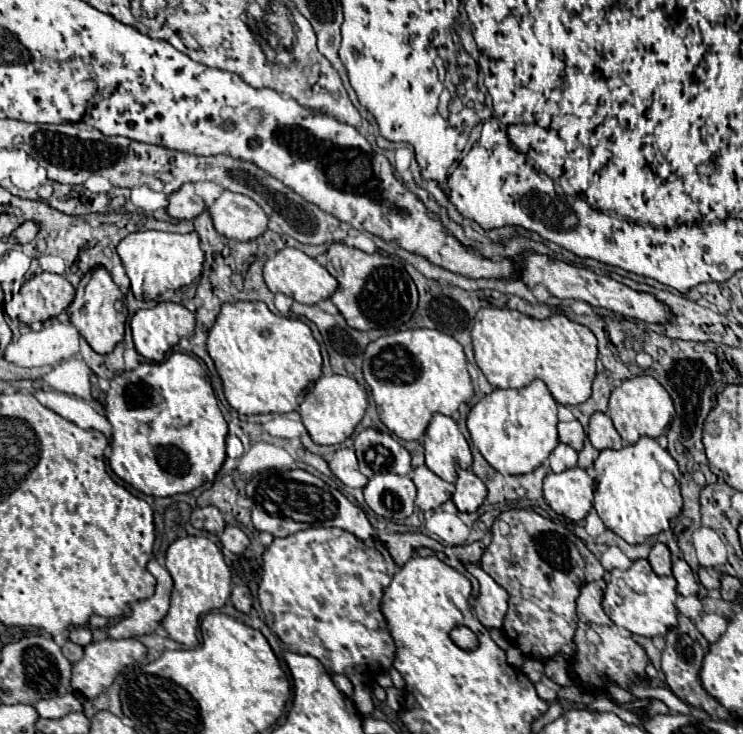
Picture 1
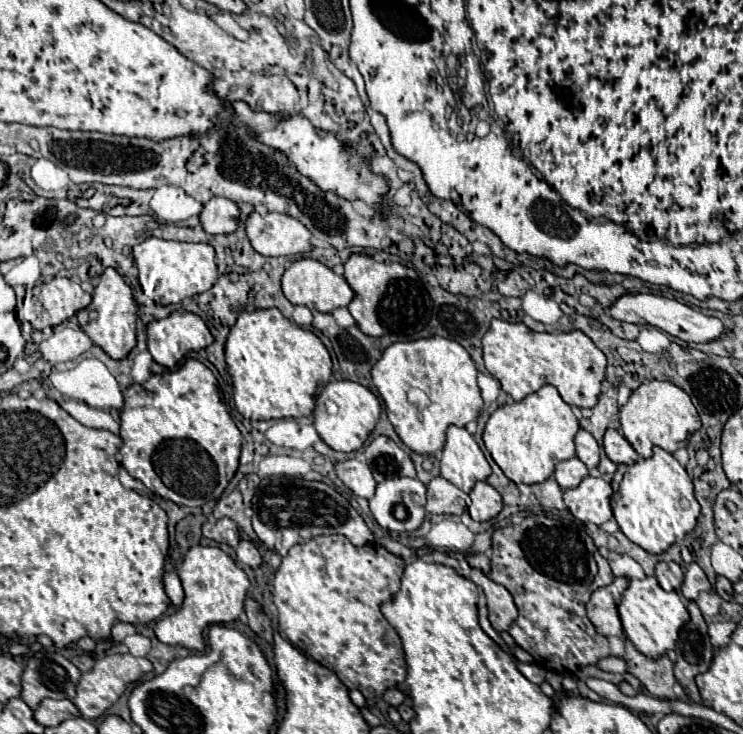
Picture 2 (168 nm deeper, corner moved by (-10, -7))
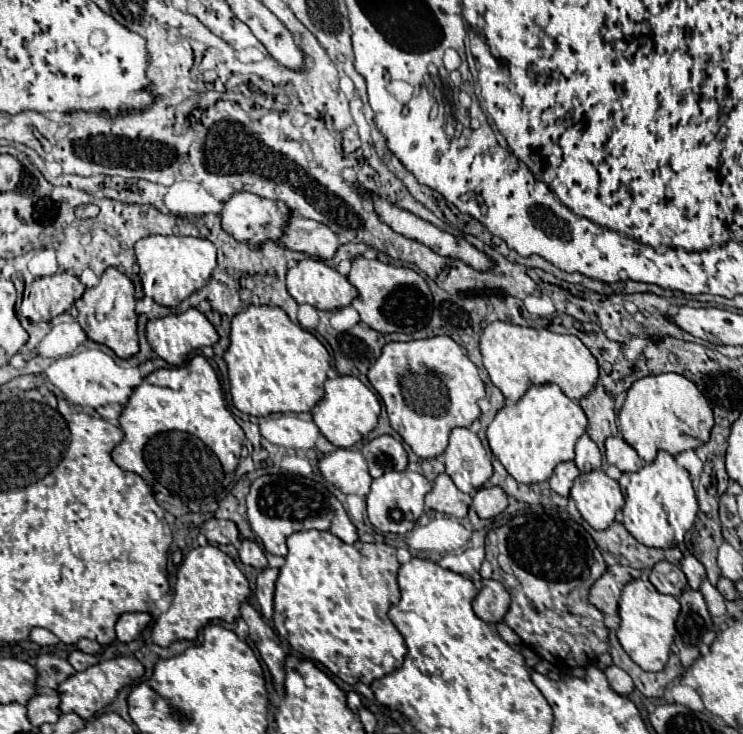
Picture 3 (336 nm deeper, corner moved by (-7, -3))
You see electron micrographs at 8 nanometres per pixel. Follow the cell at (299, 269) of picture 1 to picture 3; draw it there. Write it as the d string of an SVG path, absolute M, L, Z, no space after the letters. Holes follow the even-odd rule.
M305 258L287 270L287 292L297 304L311 304L317 310L349 306L357 296L345 276L315 258Z

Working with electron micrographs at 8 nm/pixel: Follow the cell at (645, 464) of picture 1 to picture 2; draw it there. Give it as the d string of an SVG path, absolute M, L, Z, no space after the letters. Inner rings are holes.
M654 446L652 458L638 460L632 466L618 466L612 486L612 510L620 530L628 540L642 546L646 552L662 554L696 526L700 504L694 498L692 480L676 458L658 446Z

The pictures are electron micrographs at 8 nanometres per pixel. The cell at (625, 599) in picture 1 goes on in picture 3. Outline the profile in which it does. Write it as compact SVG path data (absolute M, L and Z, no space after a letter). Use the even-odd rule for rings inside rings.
M637 578L623 588L621 602L619 602L619 616L621 616L621 624L617 630L617 638L623 650L631 656L631 660L649 672L663 670L671 654L671 644L677 632L675 620L679 616L679 602L673 596L659 594L649 580Z

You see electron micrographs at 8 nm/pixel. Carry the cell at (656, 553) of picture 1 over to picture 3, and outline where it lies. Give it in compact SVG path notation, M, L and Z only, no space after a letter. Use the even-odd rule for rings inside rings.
M665 560L657 562L653 566L653 570L649 572L649 580L661 594L671 594L675 598L679 598L687 586L683 570L671 562L665 562Z

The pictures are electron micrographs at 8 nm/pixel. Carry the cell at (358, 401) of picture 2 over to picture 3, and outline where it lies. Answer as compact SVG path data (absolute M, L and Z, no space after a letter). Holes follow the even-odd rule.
M337 376L325 382L323 398L313 406L313 422L321 430L321 434L337 448L349 448L363 440L375 426L379 418L379 398L373 390L369 390L359 378L355 376Z

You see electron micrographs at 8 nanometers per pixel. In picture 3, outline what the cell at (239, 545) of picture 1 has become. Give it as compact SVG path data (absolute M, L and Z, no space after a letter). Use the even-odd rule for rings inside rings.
M243 540L239 548L239 558L243 564L249 564L253 568L267 568L267 558L265 552L253 542L253 540Z

